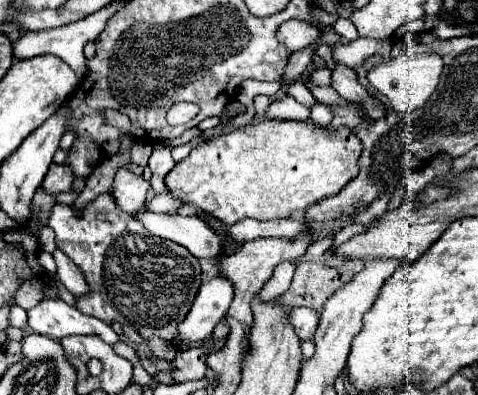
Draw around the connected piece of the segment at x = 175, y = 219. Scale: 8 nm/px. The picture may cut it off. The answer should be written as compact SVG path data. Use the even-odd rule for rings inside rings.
M143 211L137 213L135 217L139 217L139 221L145 225L147 231L151 231L157 237L183 245L197 259L217 259L223 251L221 237L197 215L181 217L177 213L159 215Z

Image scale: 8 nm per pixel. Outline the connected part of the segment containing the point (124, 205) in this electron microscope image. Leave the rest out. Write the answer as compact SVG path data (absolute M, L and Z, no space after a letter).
M119 169L115 173L115 181L111 193L117 197L117 203L127 213L137 213L145 205L145 195L149 191L149 181L131 173L129 169Z

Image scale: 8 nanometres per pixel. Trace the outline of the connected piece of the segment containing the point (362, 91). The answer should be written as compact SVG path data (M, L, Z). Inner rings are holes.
M339 63L339 65L333 69L333 83L331 83L331 87L333 87L343 99L361 105L373 121L385 117L385 113L387 113L385 105L379 103L363 85L359 85L357 75L355 75L353 69L349 69L349 67L345 67L345 65Z

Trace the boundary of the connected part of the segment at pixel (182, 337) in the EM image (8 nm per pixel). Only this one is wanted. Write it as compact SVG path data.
M217 275L211 281L203 283L191 305L191 311L177 327L179 331L173 343L175 349L185 351L189 349L191 343L207 341L213 335L213 329L225 317L231 301L233 301L233 289L227 279Z

